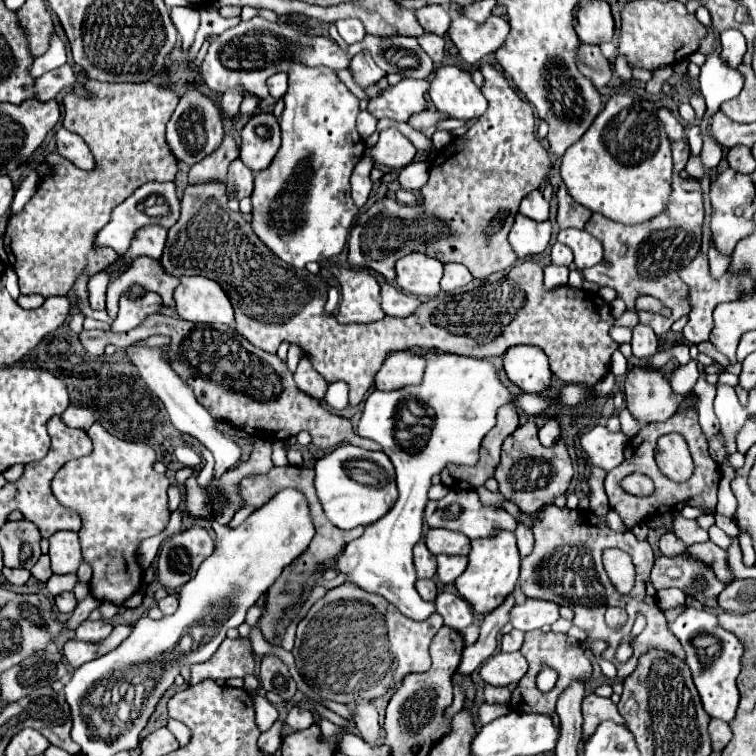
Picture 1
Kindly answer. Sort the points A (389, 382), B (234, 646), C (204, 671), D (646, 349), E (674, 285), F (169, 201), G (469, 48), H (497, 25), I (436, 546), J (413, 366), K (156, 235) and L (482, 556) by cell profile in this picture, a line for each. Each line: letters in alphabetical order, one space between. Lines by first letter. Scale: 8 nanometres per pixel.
A J
B C
D
E
F
G H
I
K
L

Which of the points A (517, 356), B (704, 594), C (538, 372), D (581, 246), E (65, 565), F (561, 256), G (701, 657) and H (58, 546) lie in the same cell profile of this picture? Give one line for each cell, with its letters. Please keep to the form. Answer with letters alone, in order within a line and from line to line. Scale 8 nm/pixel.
A C
B
D
E H
F
G

